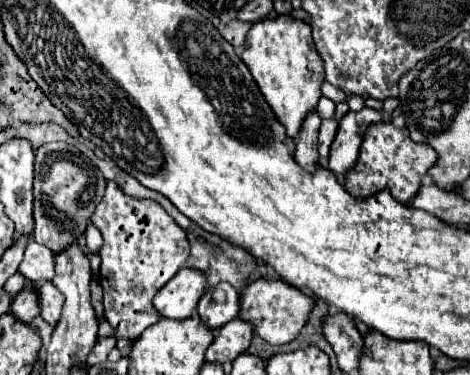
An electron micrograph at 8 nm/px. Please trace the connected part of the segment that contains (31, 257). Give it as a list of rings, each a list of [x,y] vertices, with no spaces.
[[[30,240],[18,272],[22,272],[28,282],[52,280],[54,278],[54,254],[46,246]]]

